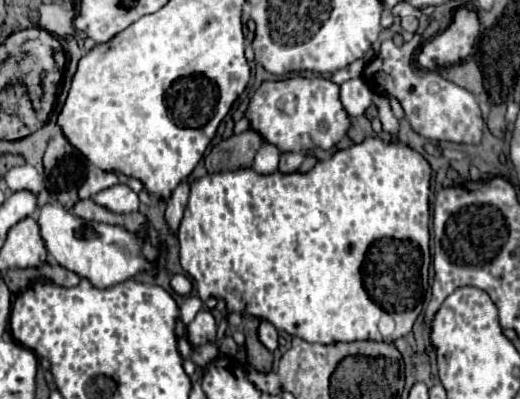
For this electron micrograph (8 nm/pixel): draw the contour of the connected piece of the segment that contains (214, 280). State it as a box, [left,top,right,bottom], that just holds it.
[178,138,430,342]

